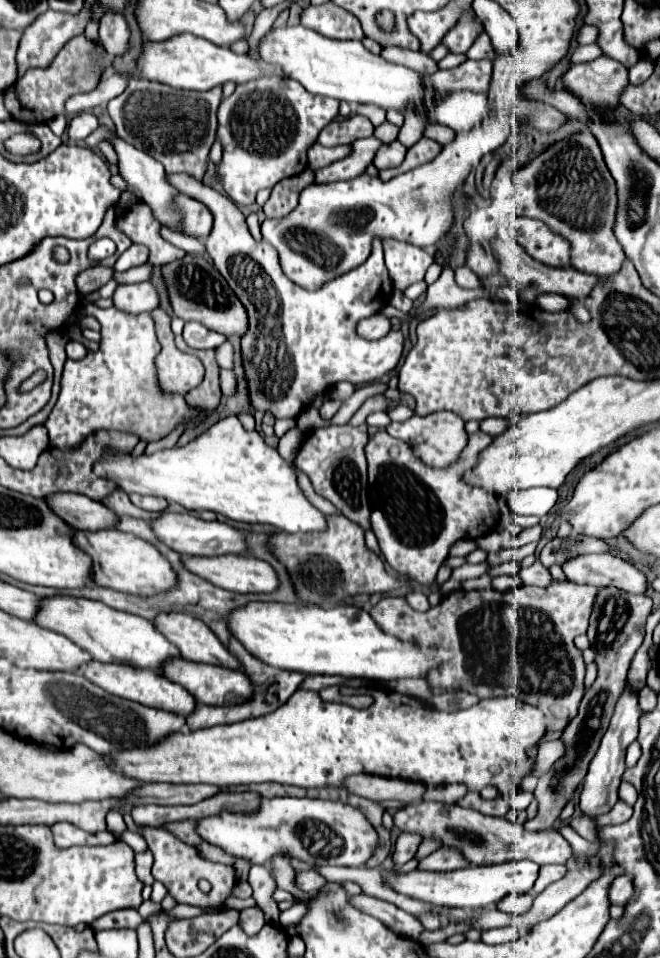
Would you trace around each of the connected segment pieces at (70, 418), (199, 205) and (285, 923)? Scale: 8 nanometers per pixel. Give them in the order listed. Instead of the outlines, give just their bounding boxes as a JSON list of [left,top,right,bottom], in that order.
[[45,302,213,452],[179,196,213,238],[279,902,309,928]]

